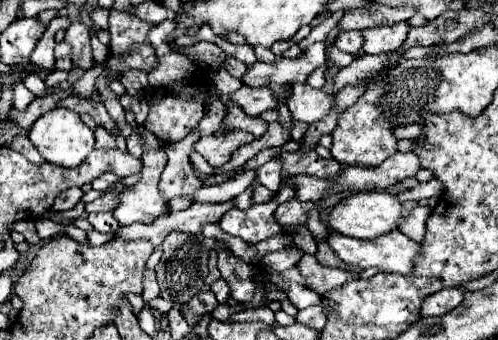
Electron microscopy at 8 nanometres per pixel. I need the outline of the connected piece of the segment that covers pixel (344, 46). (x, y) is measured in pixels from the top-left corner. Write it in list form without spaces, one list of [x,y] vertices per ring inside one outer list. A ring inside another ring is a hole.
[[[348,30],[348,32],[342,32],[338,38],[336,38],[336,46],[338,50],[342,52],[348,52],[348,54],[356,54],[360,48],[362,48],[362,32],[360,30]]]

